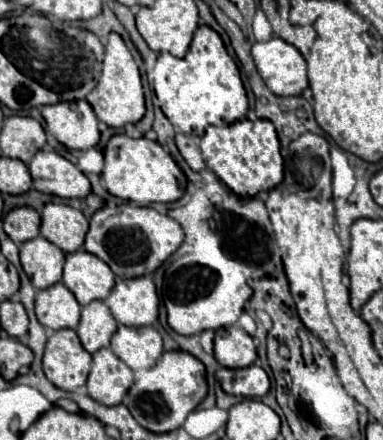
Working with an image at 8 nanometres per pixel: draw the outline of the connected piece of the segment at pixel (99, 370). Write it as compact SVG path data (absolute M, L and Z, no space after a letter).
M100 349L92 357L94 361L86 381L88 395L108 407L120 403L128 387L134 383L132 369L118 359L112 349Z

